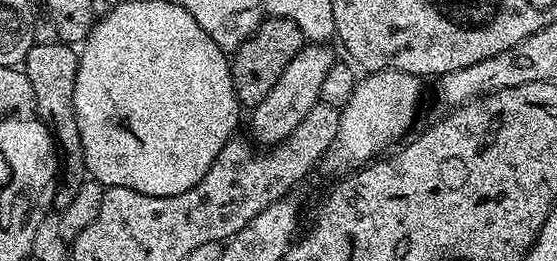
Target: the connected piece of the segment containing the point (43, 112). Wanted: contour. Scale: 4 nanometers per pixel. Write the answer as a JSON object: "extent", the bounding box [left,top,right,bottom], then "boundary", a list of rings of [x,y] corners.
{"extent":[25,42,83,156],"boundary":[[[62,42],[55,44],[32,44],[25,61],[25,71],[29,78],[29,86],[33,86],[35,95],[35,114],[48,125],[51,135],[57,141],[61,156],[69,156],[69,152],[83,154],[81,134],[75,117],[75,83],[79,69],[79,52],[72,45]]]}

